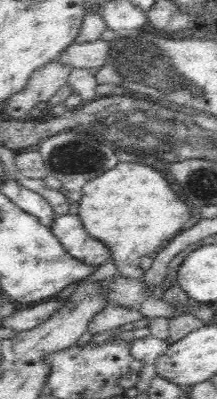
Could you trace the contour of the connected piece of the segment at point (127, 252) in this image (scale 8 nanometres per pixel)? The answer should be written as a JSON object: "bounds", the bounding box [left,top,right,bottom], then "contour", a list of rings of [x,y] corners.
{"bounds":[78,162,192,281],"contour":[[[120,162],[113,170],[105,172],[102,176],[85,184],[78,215],[89,236],[100,240],[109,248],[113,260],[117,263],[118,273],[125,278],[143,281],[145,271],[139,266],[141,256],[156,254],[172,238],[181,233],[191,213],[192,208],[173,191],[164,172],[155,170],[147,164]]]}

